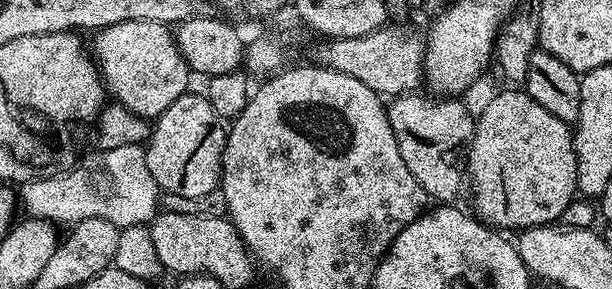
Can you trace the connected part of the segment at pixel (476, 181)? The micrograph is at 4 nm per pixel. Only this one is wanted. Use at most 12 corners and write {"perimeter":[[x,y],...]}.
{"perimeter":[[520,88],[474,118],[466,182],[500,232],[563,219],[573,131]]}

